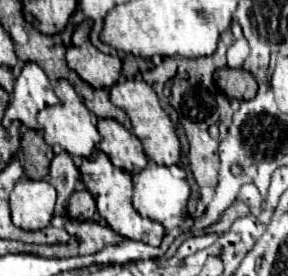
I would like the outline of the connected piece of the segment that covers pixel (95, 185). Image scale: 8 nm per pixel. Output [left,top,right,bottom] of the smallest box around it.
[81,151,165,247]

